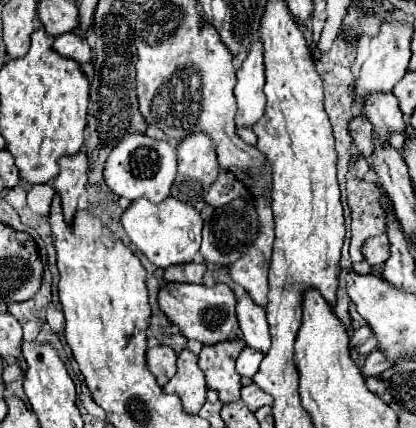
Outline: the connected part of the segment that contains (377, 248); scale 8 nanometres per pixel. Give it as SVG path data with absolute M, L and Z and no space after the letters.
M381 234L381 236L367 238L365 244L361 246L361 252L363 252L365 262L369 266L381 266L389 256L389 240L387 240L387 236Z

